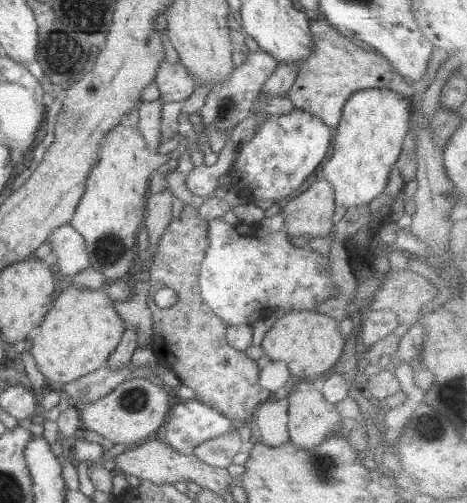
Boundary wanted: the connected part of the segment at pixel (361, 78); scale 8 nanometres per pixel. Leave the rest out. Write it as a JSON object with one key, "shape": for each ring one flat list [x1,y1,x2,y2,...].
{"shape":[[312,17,308,22,314,50,308,58,298,63,295,83,286,95,297,109,311,112,330,128,337,127,343,106,352,93,362,89,389,87,395,70,386,57,363,51,363,48,351,43,354,39,350,35,337,31,325,19]]}

